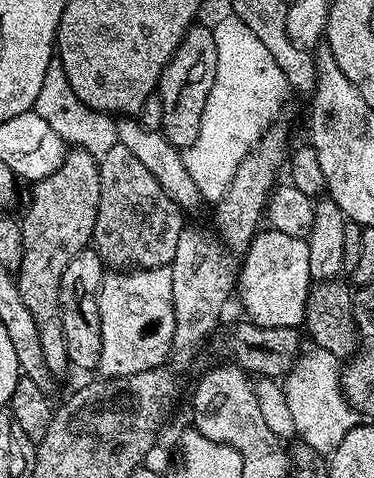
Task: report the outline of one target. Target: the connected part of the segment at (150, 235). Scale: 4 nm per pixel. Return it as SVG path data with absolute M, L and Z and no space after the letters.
M116 143L100 164L100 196L98 197L98 213L92 230L91 246L100 254L100 258L112 269L143 269L146 267L168 267L174 257L174 249L178 249L178 237L182 237L186 226L185 212L170 198L130 149L126 145Z

